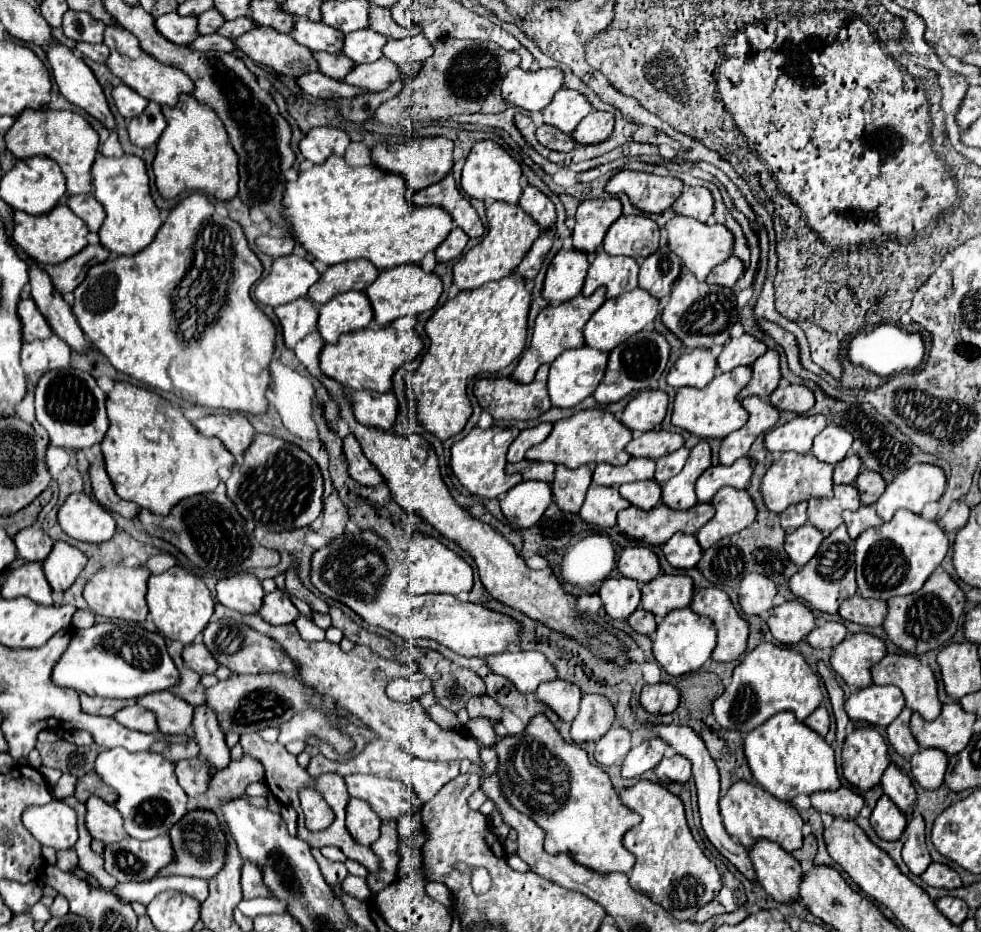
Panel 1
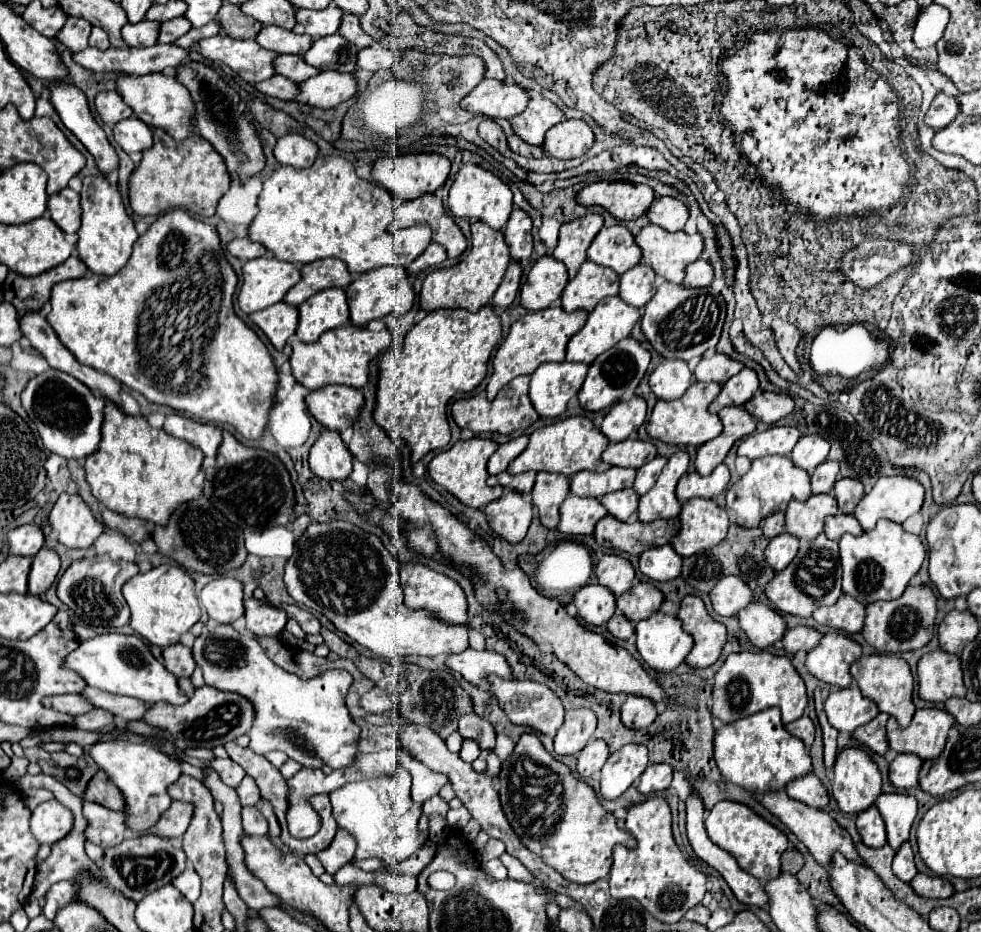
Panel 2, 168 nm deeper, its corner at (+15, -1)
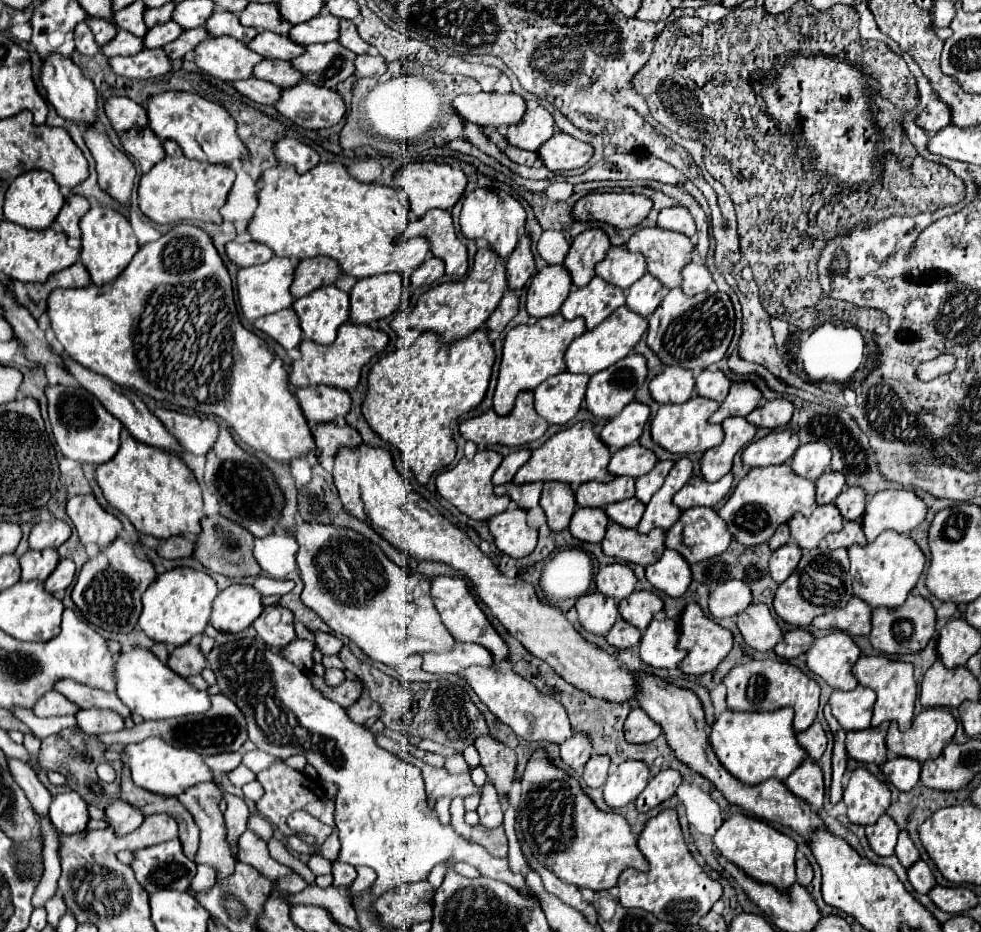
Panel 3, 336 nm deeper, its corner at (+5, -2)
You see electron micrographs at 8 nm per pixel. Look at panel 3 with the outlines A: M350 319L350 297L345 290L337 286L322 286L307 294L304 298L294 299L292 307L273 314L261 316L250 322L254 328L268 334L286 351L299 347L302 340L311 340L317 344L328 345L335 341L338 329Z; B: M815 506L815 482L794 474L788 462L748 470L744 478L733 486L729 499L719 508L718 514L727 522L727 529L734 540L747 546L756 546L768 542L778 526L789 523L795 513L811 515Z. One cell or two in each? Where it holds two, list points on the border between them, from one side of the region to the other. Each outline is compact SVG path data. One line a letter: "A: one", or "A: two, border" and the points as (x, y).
A: two, border (292, 307), (298, 318), (301, 330), (300, 337), (302, 339)
B: one

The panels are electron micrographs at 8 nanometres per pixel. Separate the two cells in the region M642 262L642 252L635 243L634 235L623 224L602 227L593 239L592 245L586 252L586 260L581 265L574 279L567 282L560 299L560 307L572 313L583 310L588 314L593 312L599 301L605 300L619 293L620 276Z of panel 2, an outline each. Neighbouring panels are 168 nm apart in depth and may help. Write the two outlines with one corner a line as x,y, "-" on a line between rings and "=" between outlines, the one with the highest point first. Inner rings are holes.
616,224
602,227
587,249
586,260
613,269
621,276
642,262
642,252
627,227
=
585,260
574,279
567,282
560,299
560,307
572,313
583,310
593,312
599,301
619,293
620,276
609,269

